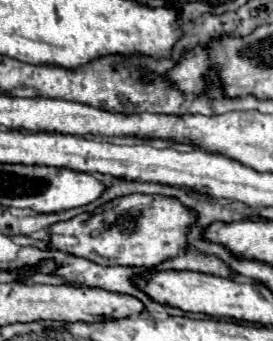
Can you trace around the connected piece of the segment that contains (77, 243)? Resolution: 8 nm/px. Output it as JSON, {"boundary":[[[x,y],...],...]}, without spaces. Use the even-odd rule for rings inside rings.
{"boundary":[[[132,193],[106,203],[106,213],[82,213],[50,227],[52,249],[68,251],[98,265],[124,267],[156,267],[166,259],[174,259],[188,249],[188,233],[198,213],[180,201],[164,195]]]}

